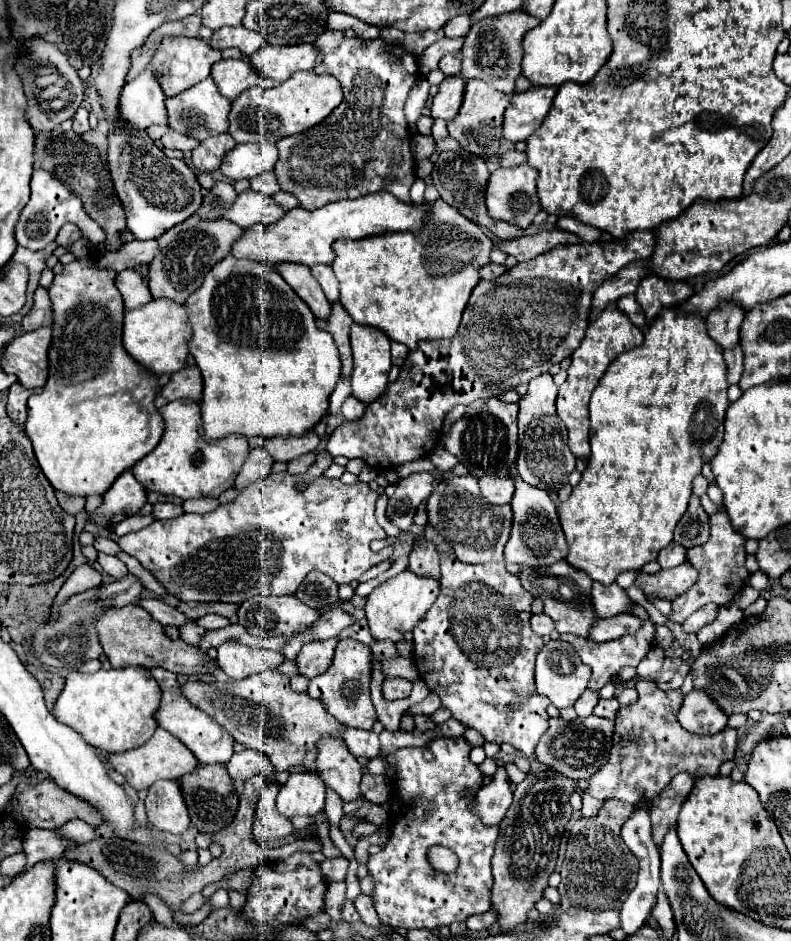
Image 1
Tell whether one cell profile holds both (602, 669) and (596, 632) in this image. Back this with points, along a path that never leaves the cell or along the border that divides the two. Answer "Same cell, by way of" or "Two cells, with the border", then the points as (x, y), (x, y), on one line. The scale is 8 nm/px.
Two cells, with the border (590, 639), (597, 643), (604, 643), (607, 641), (614, 641), (620, 639), (621, 637), (639, 631), (639, 629), (642, 627), (643, 621)

